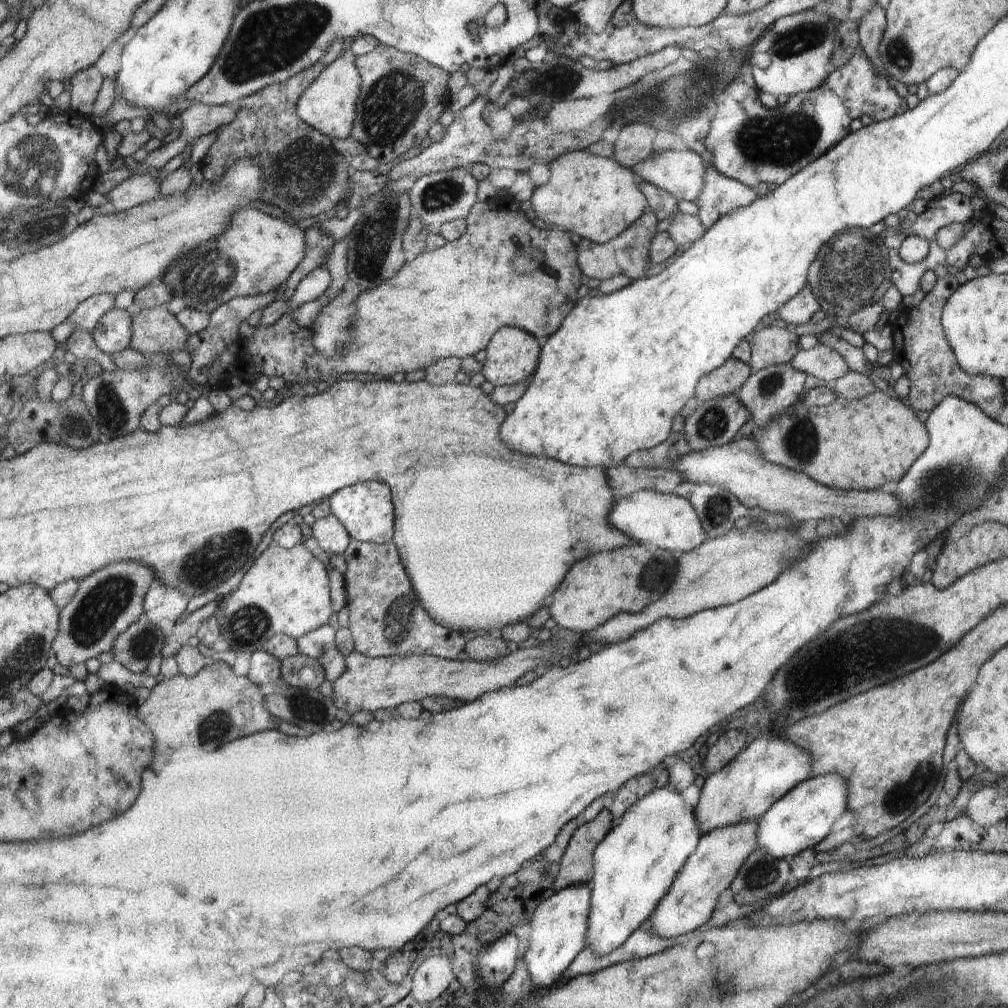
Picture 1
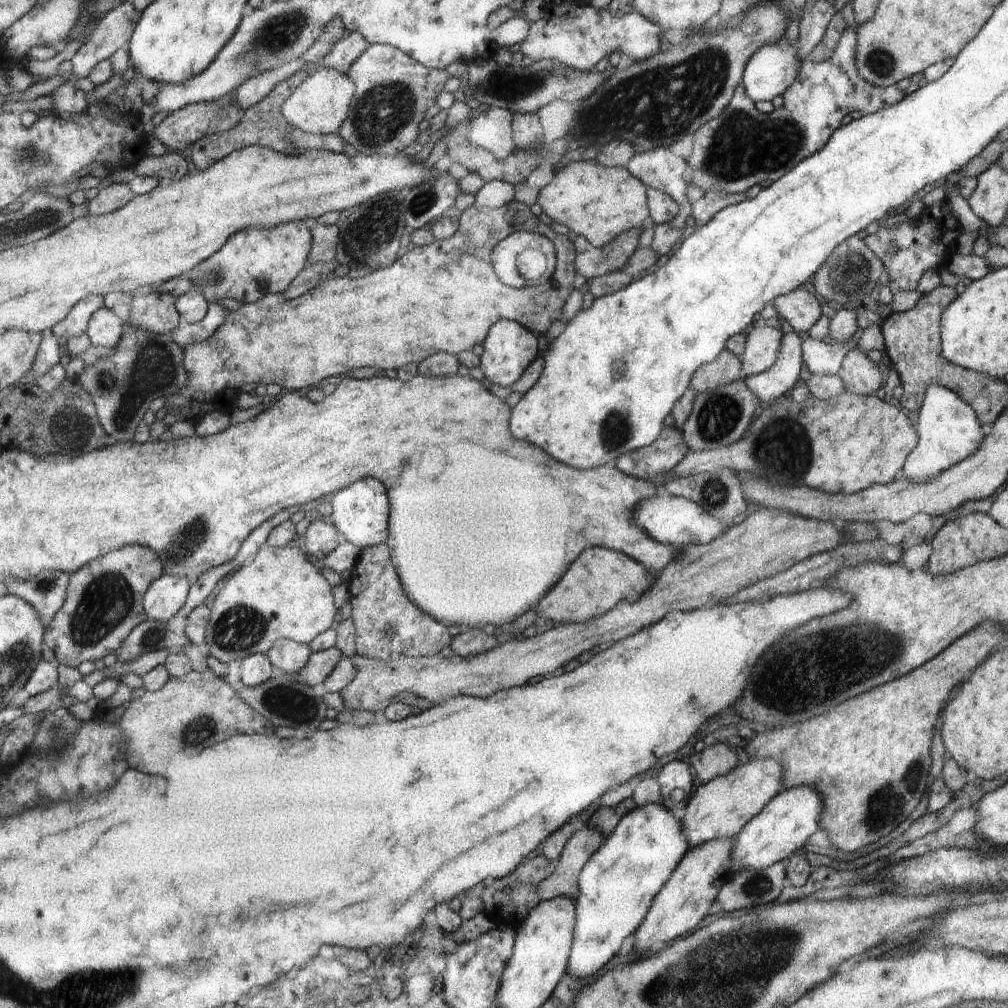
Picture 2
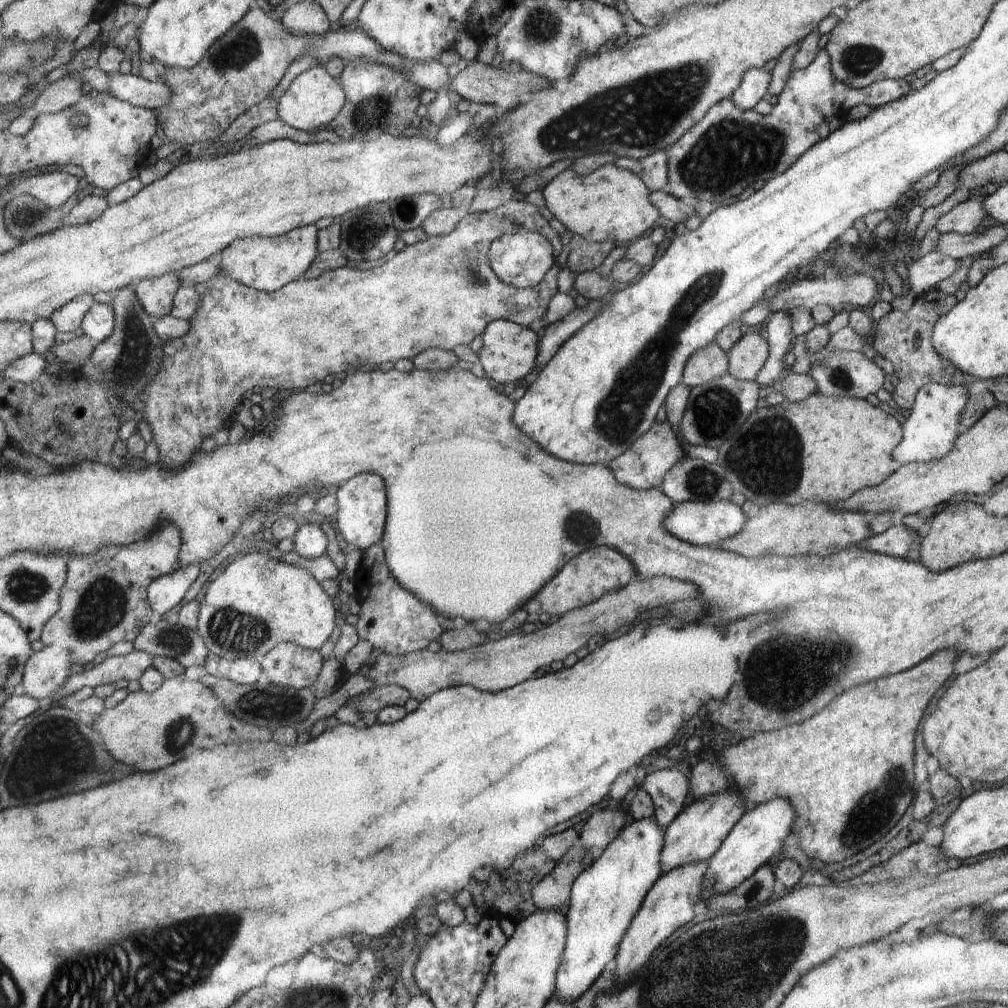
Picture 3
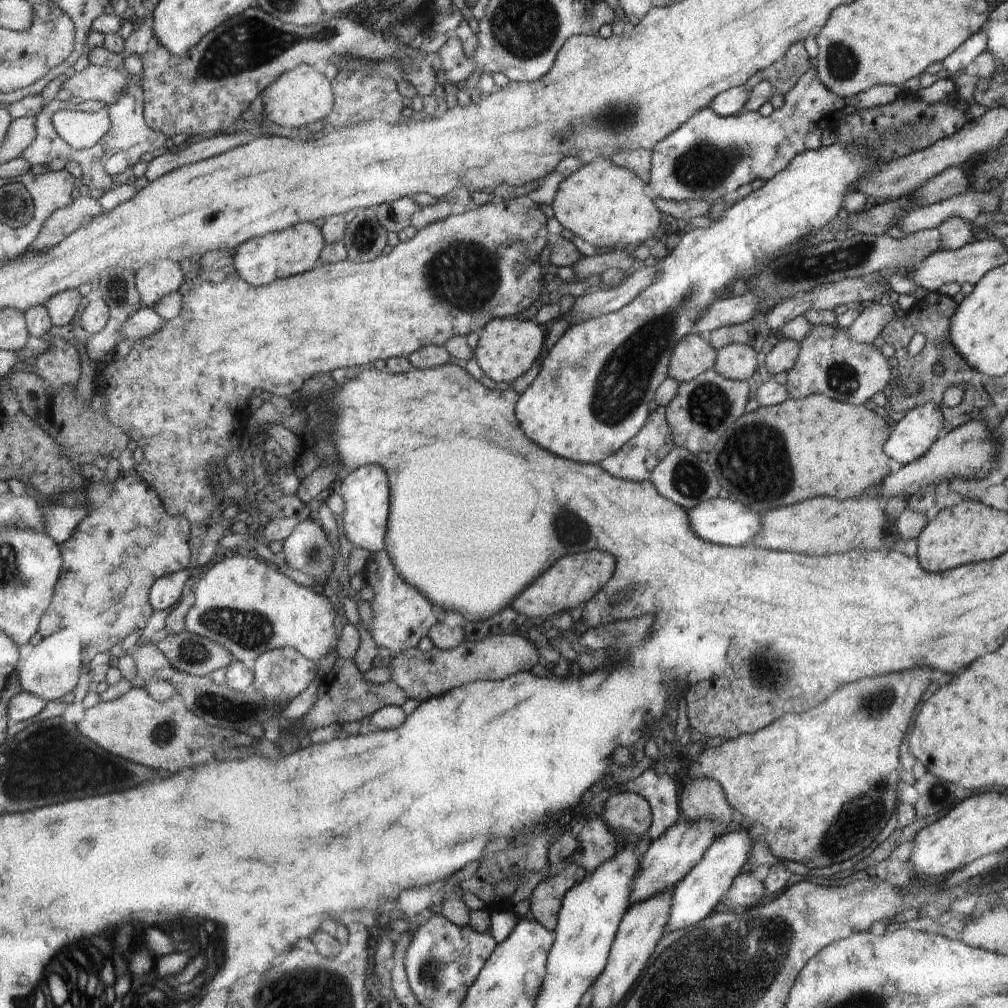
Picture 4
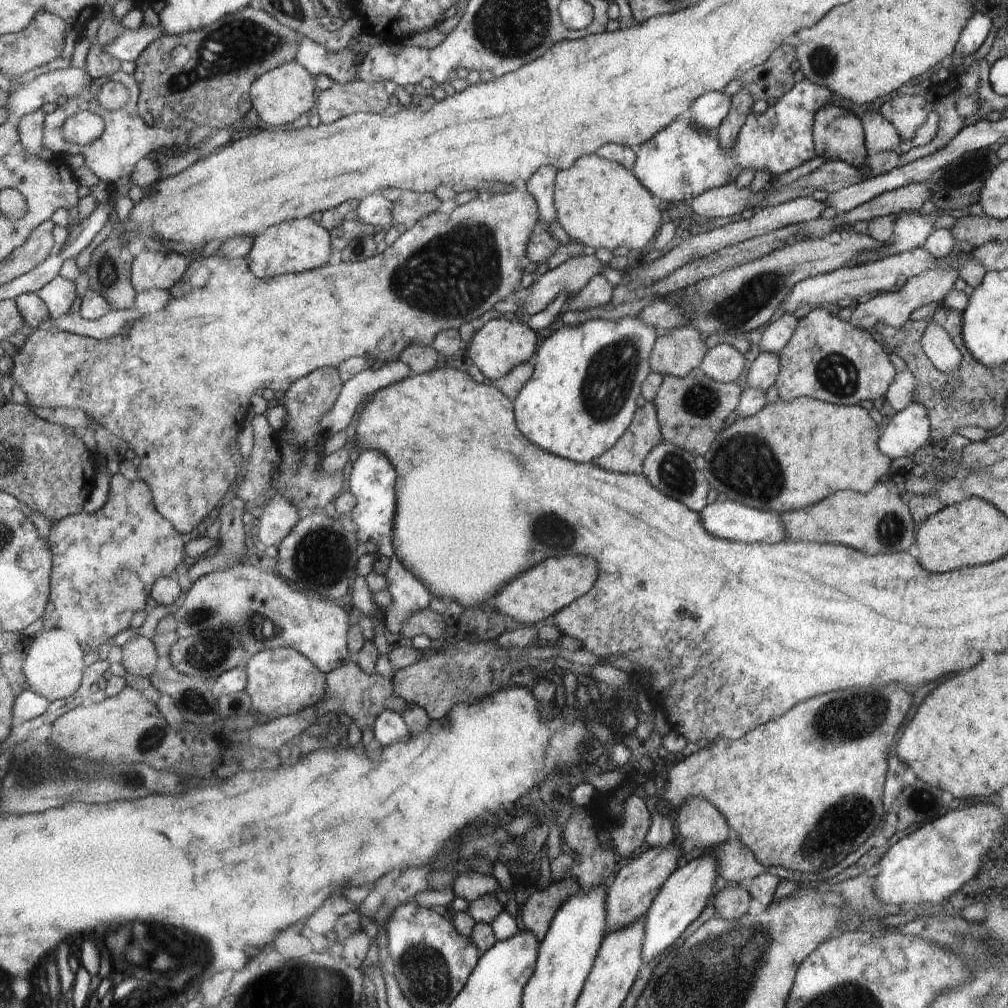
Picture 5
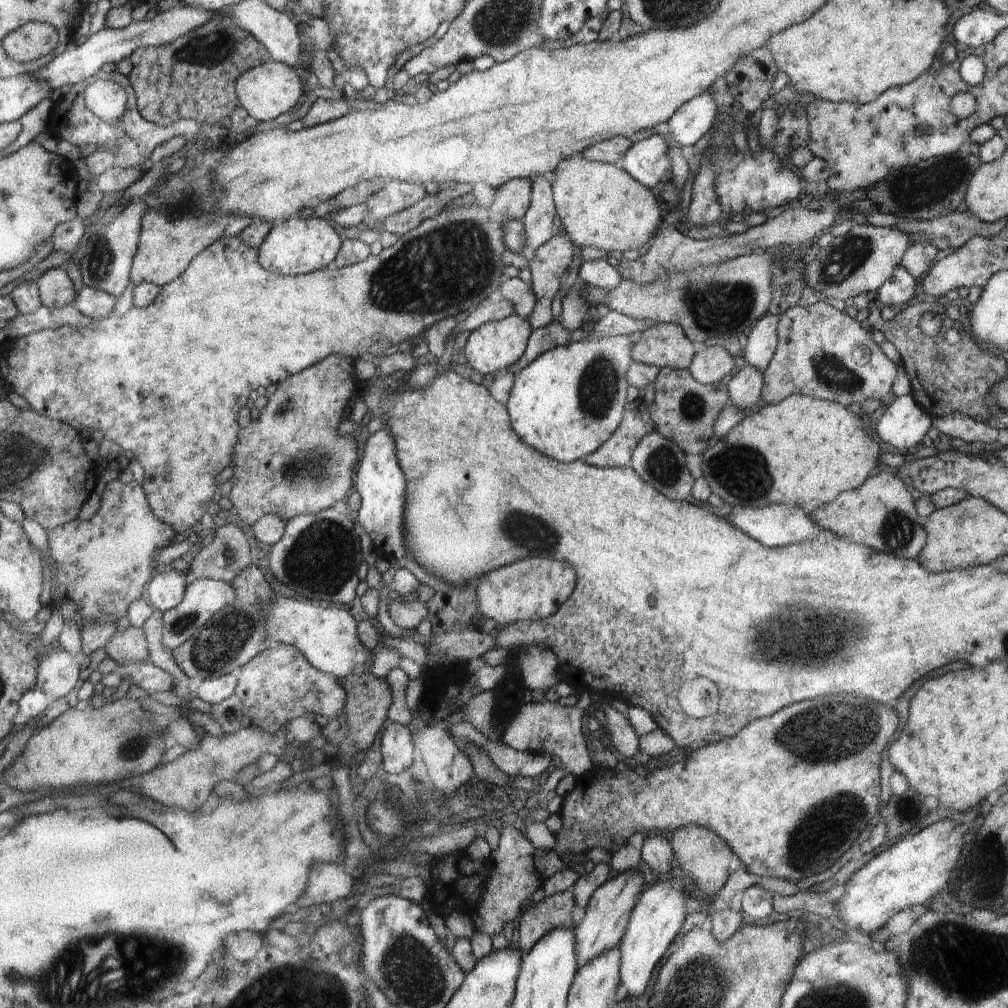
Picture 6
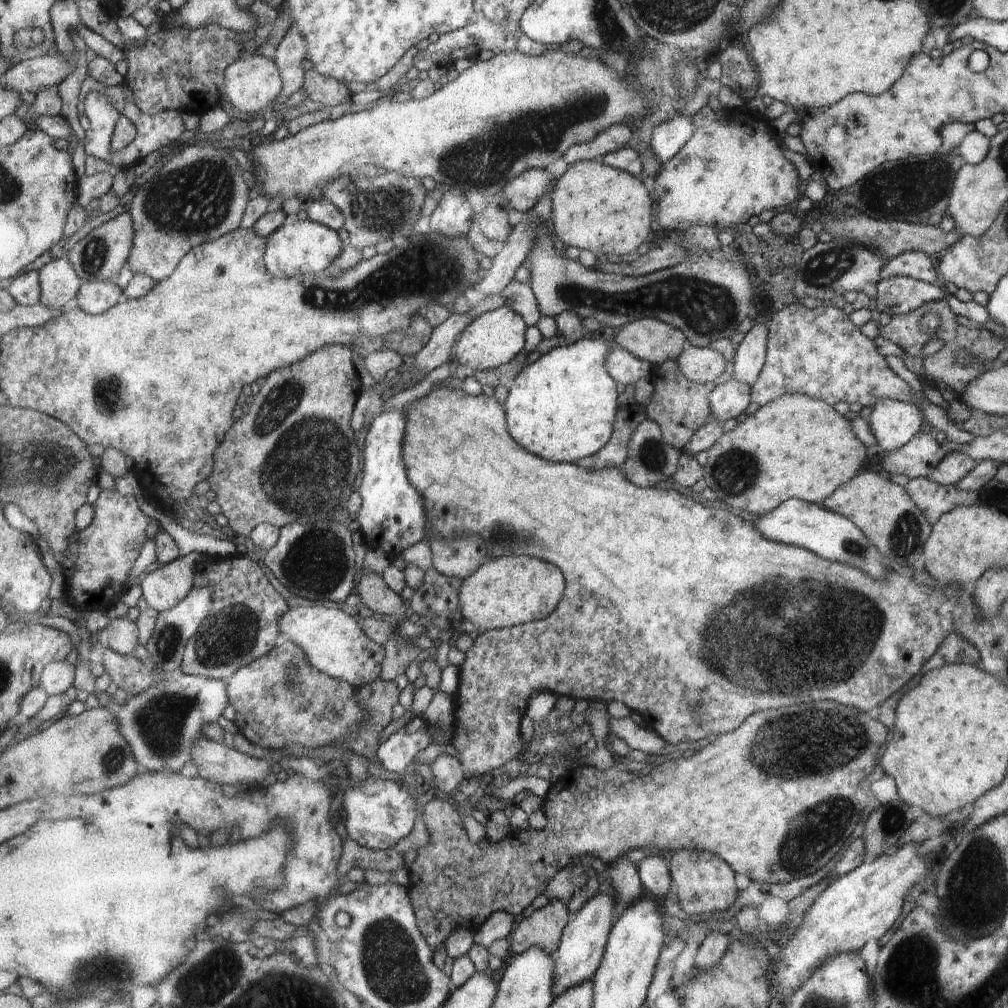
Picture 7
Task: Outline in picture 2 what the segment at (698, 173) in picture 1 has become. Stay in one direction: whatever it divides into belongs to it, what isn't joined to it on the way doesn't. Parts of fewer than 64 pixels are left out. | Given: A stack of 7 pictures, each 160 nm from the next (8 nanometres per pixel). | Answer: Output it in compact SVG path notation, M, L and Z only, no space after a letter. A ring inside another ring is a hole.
M660 147L636 153L625 167L646 186L670 195L678 203L679 213L669 225L677 229L686 226L691 206L685 193L689 183L685 176L688 165L684 157L674 155L670 147Z

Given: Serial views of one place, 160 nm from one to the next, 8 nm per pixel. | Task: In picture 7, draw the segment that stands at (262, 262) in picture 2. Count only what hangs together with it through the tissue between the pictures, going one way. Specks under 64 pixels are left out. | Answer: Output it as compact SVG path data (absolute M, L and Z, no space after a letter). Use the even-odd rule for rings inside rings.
M287 220L270 236L267 236L266 256L263 261L266 269L277 277L302 277L303 275L322 274L329 264L340 256L345 247L338 233L324 224L306 220Z

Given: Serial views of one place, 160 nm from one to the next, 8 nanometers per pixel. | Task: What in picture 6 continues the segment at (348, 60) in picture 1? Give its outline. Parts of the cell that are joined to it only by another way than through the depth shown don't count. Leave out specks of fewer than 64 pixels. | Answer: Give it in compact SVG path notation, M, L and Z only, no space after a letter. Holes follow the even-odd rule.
M268 60L261 65L247 70L235 86L240 104L247 114L258 121L274 120L276 116L292 110L298 104L298 98L302 94L302 82L293 68L280 61Z

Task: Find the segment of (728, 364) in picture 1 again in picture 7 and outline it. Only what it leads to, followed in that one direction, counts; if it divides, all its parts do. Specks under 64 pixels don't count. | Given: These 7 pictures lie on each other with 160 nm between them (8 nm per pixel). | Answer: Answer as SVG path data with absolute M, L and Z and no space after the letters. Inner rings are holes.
M646 317L624 325L614 338L614 342L639 359L656 366L664 361L677 360L685 349L684 335L683 331L670 323Z

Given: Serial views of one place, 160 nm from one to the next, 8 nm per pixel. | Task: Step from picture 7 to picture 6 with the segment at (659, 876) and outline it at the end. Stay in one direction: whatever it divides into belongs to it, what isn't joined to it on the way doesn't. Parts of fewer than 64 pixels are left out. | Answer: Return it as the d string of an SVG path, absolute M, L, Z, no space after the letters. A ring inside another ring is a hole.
M663 834L648 835L643 842L641 855L647 866L660 874L668 872L674 864L673 846Z

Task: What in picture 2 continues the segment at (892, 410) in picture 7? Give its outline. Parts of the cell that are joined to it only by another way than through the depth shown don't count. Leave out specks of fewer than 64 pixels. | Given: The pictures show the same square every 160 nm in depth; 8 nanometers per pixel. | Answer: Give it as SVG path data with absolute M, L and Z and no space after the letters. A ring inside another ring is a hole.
M930 385L923 396L917 430L919 445L911 452L904 465L903 476L913 483L926 483L938 477L942 471L952 468L971 457L984 442L978 415L971 405L960 398L955 391L940 385Z

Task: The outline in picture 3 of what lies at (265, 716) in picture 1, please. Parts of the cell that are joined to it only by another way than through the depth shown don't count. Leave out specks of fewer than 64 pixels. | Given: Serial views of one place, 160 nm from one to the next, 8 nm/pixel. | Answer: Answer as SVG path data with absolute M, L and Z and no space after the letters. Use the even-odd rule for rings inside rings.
M185 675L166 679L153 693L143 688L130 693L121 705L106 710L93 726L103 734L102 738L120 764L136 766L142 772L162 770L188 758L196 750L216 748L218 744L272 738L272 730L240 722L212 687Z

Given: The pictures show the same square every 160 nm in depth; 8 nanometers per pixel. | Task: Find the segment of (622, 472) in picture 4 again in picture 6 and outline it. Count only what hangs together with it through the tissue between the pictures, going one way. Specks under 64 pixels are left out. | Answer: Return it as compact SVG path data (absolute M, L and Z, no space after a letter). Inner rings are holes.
M632 396L618 428L600 448L586 456L586 462L592 466L630 467L632 453L640 439L654 430L648 404L642 398Z

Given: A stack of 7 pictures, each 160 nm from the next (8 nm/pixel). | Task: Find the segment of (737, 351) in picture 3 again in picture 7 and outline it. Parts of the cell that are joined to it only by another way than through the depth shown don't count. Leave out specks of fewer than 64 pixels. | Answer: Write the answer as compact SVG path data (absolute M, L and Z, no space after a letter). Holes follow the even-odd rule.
M688 345L676 360L683 374L695 383L715 383L726 370L724 355L710 347Z

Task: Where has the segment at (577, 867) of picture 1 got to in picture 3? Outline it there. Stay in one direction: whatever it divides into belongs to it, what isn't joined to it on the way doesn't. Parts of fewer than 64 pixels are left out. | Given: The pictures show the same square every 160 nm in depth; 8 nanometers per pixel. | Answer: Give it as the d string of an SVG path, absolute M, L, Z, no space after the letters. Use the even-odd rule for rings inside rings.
M579 844L572 845L566 854L555 863L554 870L547 874L532 889L536 908L540 911L556 909L565 915L571 906L571 886L592 864L598 853Z

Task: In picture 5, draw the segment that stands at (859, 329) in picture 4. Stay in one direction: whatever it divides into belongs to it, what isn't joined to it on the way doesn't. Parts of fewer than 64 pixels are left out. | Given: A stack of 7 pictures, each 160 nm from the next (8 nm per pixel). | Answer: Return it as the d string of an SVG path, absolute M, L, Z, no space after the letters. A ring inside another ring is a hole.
M941 265L935 269L928 269L921 272L918 276L909 278L905 285L898 292L887 292L881 295L874 295L867 302L860 303L852 311L850 324L860 330L869 331L878 324L890 325L891 327L902 327L909 320L910 314L929 302L940 302L954 286L954 281L958 278L959 272Z

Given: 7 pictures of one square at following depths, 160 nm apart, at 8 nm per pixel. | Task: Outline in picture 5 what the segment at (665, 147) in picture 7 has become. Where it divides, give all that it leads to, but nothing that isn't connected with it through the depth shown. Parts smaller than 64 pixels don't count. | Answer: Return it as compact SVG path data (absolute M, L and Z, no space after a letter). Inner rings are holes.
M708 91L691 106L688 116L697 128L714 132L730 112L731 96L725 91Z

